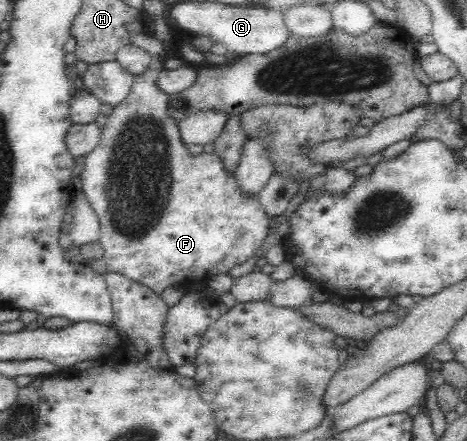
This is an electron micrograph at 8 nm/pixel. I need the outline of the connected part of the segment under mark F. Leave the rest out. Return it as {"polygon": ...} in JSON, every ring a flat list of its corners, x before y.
{"polygon":[[153,55,149,67,141,75,134,76,134,82,129,95,115,106,113,113,107,119,106,125,101,130,97,147,86,155,85,166,81,176,83,181,81,190,84,192,91,210,97,214,97,219,99,220,100,238,98,241,103,248,102,258,107,264,106,269,124,275,127,279,131,279,132,282,149,287,149,290,159,296,168,287,176,286,184,290,196,282,206,282,213,275,227,274,227,271,235,267,235,265,249,261,256,255,261,248,261,244,268,236,267,229,269,229,270,219,261,205,258,194,253,193,253,195,245,197,244,193,239,189,235,171,233,173,227,171,218,155,214,153,191,155,187,152,185,144,181,142,178,122,172,119,167,112,167,101,169,101,170,95,165,94,163,90,159,90,157,82,155,82,157,77,159,77,159,71,164,69,164,63,164,57]]}

